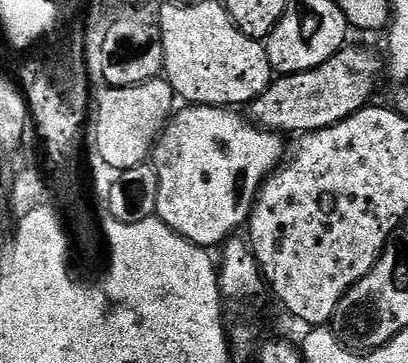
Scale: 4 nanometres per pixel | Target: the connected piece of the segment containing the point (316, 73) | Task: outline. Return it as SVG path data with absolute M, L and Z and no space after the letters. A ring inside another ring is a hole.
M348 45L314 70L301 71L300 74L283 75L273 80L269 89L251 103L251 120L265 130L286 135L288 132L294 132L295 135L309 134L311 131L319 131L322 128L342 123L348 116L354 115L355 112L362 110L369 104L371 100L369 98L378 83L377 76L383 72L383 69L381 56L379 59L374 52L364 47Z

